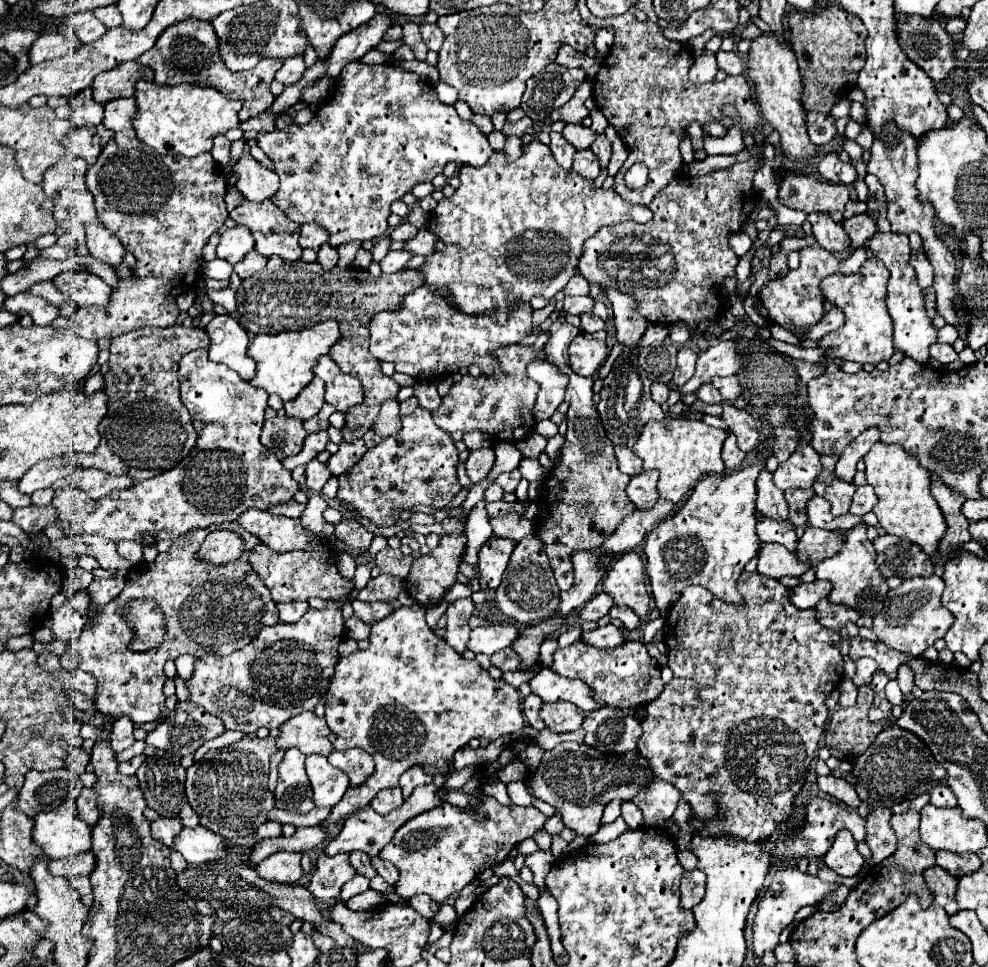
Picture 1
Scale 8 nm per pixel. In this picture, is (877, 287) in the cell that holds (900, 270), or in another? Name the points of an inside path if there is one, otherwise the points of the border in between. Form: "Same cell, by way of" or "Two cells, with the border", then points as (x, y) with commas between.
Two cells, with the border (869, 255), (880, 259), (890, 273), (887, 285), (886, 306), (892, 319), (894, 350)

